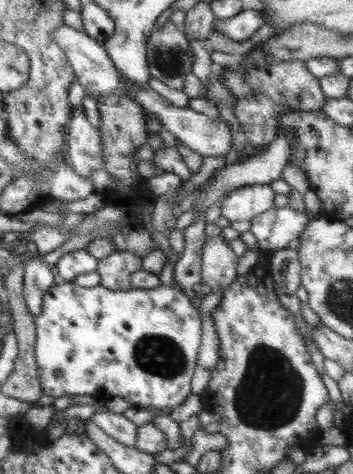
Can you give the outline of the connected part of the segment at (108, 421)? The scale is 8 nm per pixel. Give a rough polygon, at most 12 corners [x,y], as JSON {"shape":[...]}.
{"shape":[[96,410],[91,419],[114,440],[134,446],[138,426],[123,414]]}

